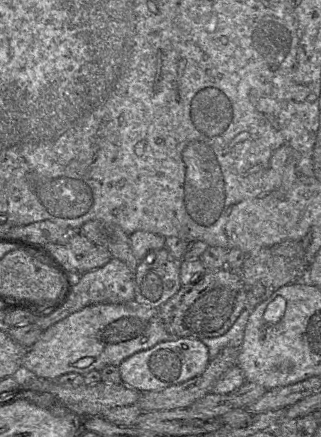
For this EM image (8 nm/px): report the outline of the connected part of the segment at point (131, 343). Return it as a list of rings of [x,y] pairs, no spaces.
[[[133,302],[93,304],[73,312],[44,330],[40,338],[27,349],[22,359],[22,366],[37,377],[47,380],[58,380],[61,375],[67,373],[85,375],[92,370],[101,371],[106,366],[119,367],[123,360],[136,352],[172,338],[158,315],[158,308],[136,305]]]

